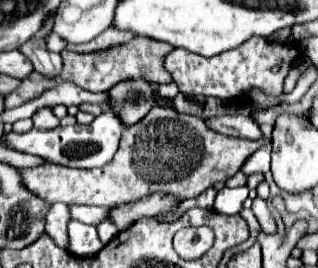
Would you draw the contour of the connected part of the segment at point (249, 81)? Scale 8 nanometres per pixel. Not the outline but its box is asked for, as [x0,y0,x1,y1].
[164,37,300,99]

